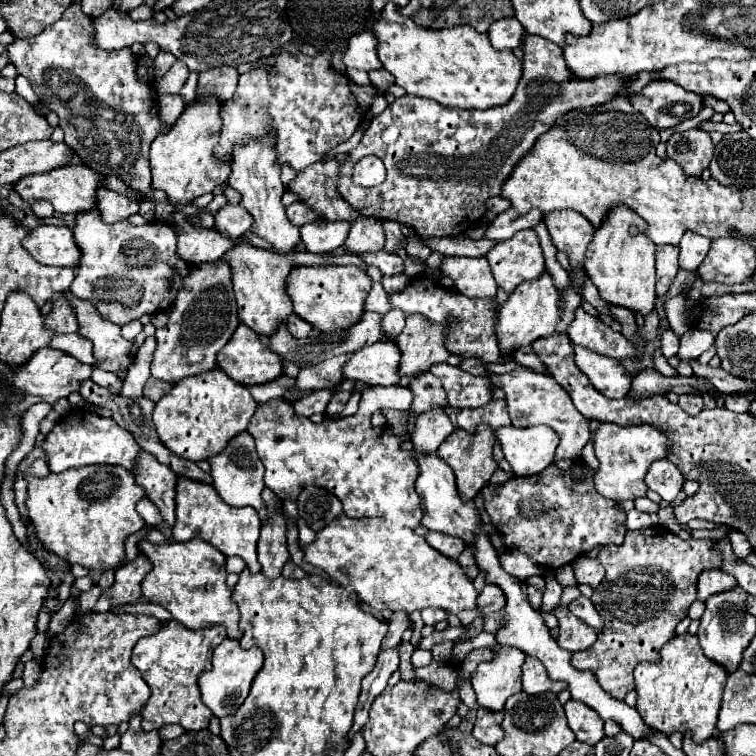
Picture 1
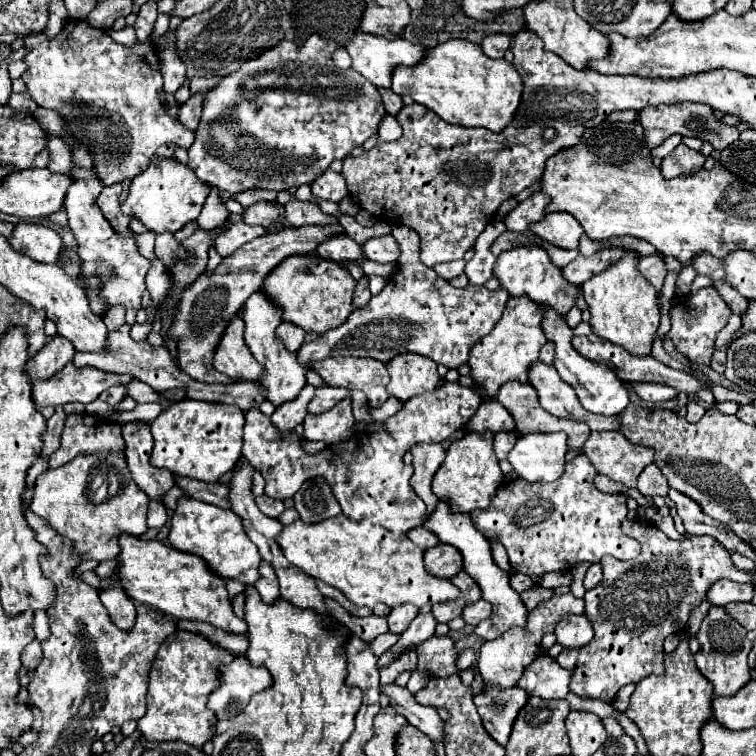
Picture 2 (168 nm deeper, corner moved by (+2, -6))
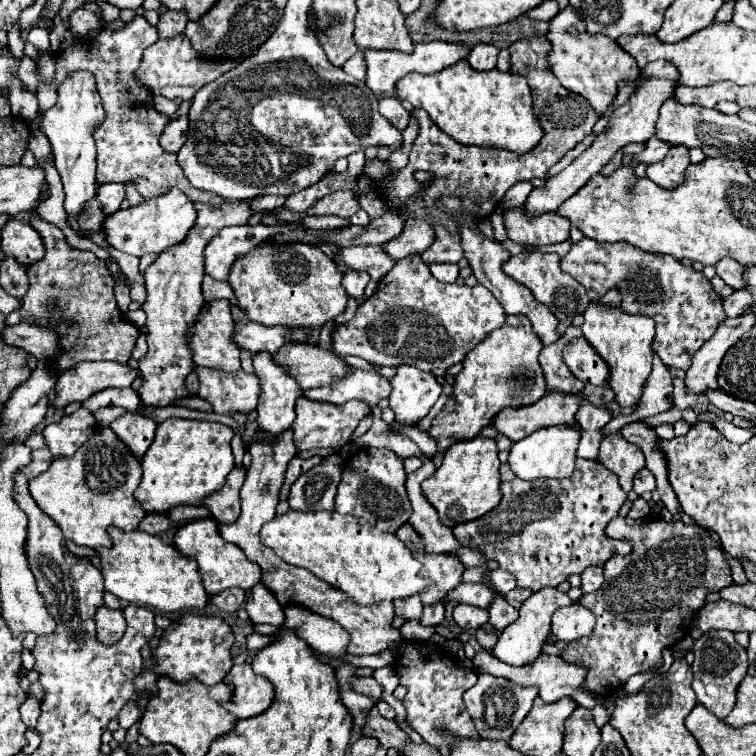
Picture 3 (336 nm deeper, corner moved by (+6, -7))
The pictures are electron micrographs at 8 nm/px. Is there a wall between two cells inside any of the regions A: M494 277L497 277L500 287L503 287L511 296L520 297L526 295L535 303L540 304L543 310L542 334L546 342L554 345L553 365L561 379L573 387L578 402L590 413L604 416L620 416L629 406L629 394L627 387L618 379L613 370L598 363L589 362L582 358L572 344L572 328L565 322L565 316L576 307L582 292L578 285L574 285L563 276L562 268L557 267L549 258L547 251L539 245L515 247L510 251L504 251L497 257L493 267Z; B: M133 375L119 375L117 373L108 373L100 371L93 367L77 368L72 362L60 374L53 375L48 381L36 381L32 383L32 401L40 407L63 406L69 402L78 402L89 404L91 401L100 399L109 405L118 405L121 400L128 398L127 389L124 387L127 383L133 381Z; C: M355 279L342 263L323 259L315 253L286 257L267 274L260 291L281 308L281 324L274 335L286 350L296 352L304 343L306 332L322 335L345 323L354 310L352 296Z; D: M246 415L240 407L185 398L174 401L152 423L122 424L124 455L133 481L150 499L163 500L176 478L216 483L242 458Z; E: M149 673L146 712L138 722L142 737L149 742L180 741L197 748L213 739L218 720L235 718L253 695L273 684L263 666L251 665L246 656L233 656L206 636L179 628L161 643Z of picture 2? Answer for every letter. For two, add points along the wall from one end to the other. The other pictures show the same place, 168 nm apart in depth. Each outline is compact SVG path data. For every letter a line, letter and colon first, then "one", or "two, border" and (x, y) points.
A: two, border (539, 303), (546, 302), (563, 316)
B: two, border (123, 386), (113, 385), (106, 389), (98, 398)
C: two, border (282, 322), (292, 322), (306, 331)
D: two, border (151, 424), (153, 445), (149, 463), (156, 469), (164, 469), (175, 478)
E: two, border (234, 656), (219, 668), (219, 684), (207, 698), (206, 704), (216, 715), (217, 720)

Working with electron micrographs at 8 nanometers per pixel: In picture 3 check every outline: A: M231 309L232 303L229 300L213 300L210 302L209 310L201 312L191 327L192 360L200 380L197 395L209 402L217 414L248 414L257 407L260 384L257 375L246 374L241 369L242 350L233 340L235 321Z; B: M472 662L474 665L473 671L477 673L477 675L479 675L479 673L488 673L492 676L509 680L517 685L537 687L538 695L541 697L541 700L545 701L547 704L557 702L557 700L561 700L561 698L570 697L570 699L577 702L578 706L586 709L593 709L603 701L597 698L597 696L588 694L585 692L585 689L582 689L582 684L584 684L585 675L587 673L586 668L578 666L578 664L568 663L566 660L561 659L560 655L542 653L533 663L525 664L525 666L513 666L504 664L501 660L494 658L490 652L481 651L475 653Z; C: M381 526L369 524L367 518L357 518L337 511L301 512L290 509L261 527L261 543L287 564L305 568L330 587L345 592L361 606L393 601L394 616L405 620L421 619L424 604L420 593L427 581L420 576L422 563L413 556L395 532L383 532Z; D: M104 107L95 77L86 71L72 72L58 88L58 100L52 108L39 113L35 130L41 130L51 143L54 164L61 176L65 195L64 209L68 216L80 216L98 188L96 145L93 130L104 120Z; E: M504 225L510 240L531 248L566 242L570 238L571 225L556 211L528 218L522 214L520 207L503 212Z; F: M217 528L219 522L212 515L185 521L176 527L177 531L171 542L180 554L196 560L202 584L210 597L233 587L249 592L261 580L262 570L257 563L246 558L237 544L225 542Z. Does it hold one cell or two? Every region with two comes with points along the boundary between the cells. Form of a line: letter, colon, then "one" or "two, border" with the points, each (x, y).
A: two, border (194, 365), (212, 367), (229, 372), (241, 370)
B: one
C: two, border (419, 595), (415, 594), (408, 598), (398, 598), (393, 601)
D: one
E: one
F: one

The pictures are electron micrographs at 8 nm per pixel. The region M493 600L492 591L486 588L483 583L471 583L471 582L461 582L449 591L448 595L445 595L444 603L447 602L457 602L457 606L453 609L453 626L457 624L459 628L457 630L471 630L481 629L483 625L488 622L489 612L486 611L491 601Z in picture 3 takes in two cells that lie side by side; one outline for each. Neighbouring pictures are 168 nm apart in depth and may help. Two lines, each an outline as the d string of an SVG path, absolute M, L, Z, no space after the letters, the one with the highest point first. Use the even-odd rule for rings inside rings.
M461 582L445 595L444 603L457 602L488 608L493 600L492 591L483 583Z
M457 603L453 609L452 617L453 626L455 624L459 626L457 630L474 631L481 629L488 622L489 612L472 604Z

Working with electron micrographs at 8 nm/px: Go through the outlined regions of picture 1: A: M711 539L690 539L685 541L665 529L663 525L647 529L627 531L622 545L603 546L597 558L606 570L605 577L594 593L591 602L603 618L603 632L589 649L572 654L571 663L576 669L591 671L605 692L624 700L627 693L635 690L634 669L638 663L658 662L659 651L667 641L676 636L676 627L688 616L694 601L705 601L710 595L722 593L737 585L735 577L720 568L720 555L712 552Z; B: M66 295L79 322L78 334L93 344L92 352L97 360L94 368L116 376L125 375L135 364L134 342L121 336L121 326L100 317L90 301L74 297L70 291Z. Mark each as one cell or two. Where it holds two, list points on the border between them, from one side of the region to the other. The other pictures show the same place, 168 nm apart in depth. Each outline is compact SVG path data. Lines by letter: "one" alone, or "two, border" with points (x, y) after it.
A: two, border (719, 568), (705, 569), (698, 575), (695, 581), (695, 596), (697, 598)
B: one

